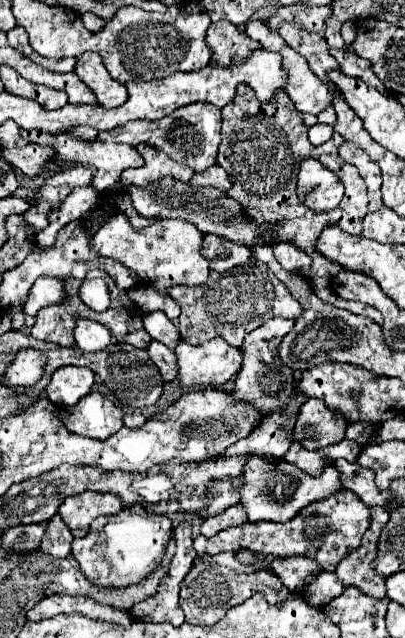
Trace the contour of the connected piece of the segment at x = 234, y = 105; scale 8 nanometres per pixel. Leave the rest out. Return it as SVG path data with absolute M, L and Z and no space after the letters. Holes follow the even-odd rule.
M240 84L236 90L236 98L222 108L222 144L216 162L218 166L224 166L224 170L228 170L228 176L232 178L232 188L228 190L228 194L242 202L242 206L246 206L250 218L276 224L276 230L266 236L266 242L284 240L304 250L306 254L312 254L312 272L324 278L332 278L340 268L334 262L328 262L322 254L316 254L316 238L328 224L340 224L344 232L360 234L362 220L368 210L364 180L360 178L356 166L340 160L338 156L338 146L342 142L344 138L340 134L334 134L326 144L312 146L308 140L308 126L304 124L304 118L296 110L294 102L288 100L288 94L276 94L272 102L264 104L252 94L250 86ZM306 156L312 156L334 170L346 186L342 202L332 212L314 212L304 206L296 194L298 166L300 160Z

